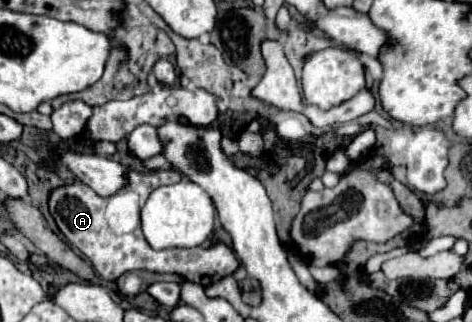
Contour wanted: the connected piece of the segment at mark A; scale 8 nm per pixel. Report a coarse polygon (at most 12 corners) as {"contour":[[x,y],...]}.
{"contour":[[53,188],[49,212],[103,280],[129,270],[209,286],[239,268],[225,244],[153,250],[141,228],[115,236],[109,198]]}

